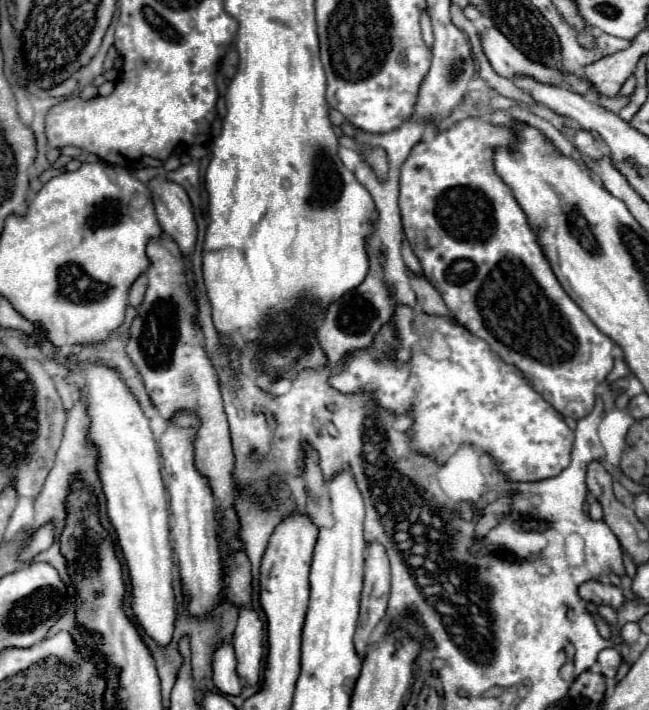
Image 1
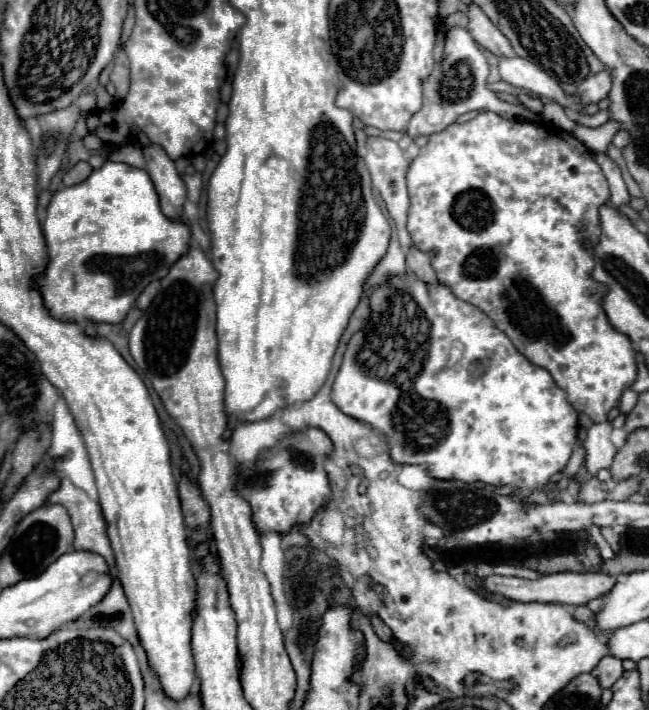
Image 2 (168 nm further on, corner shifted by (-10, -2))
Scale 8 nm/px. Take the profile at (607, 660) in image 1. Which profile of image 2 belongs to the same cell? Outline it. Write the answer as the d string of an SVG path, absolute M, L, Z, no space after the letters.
M605 656L597 664L597 678L603 688L611 688L623 676L623 660L615 656Z

